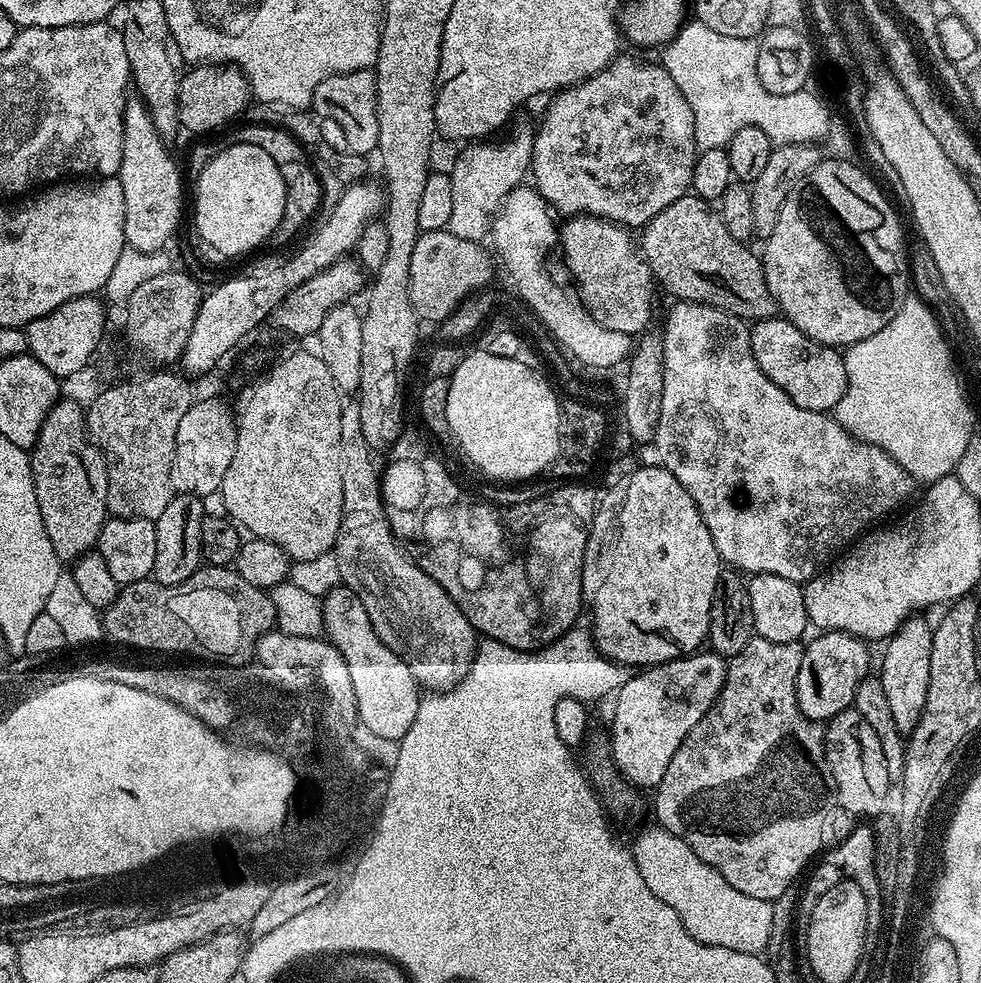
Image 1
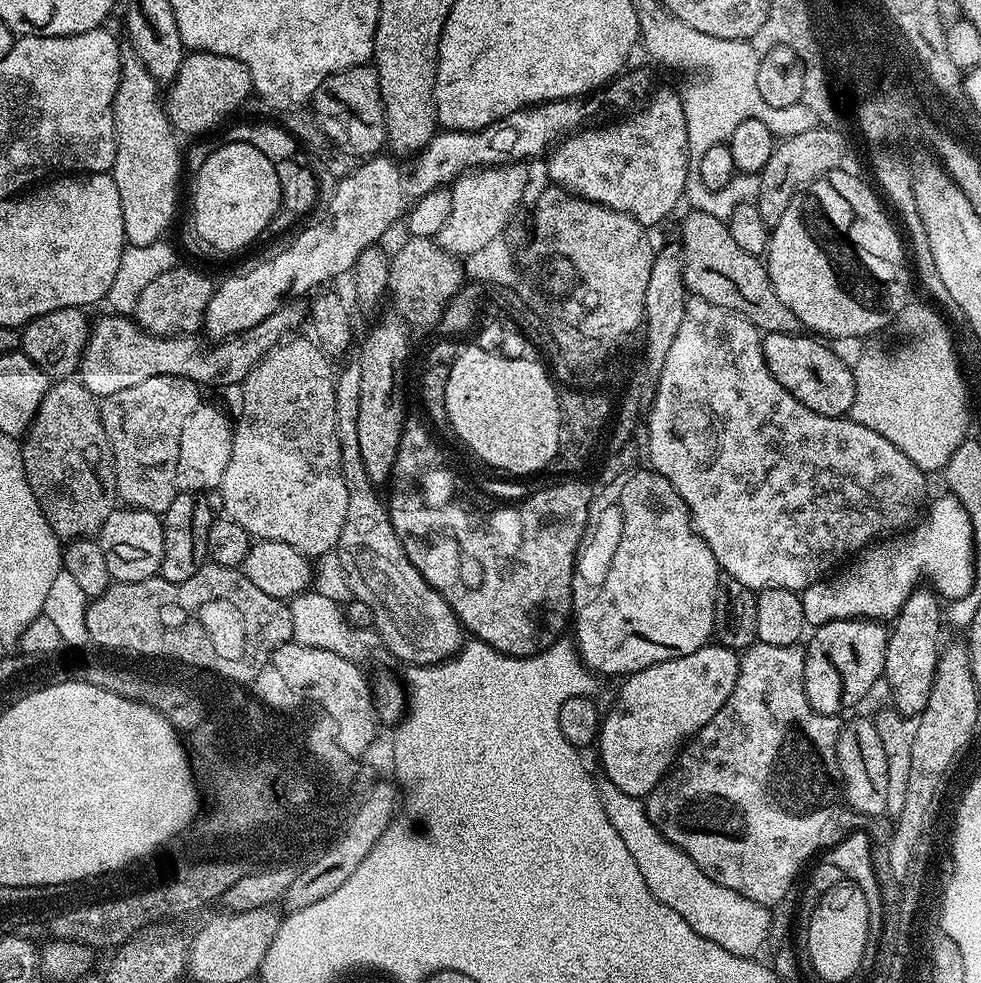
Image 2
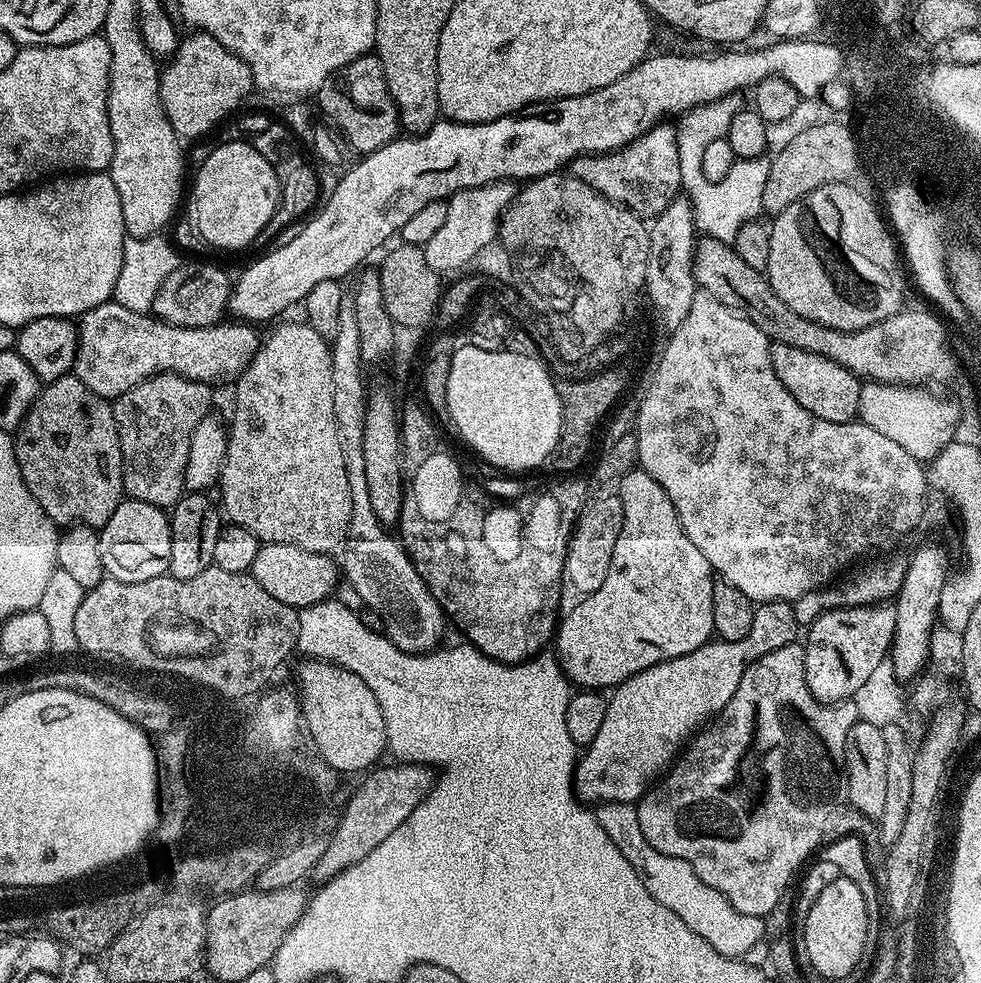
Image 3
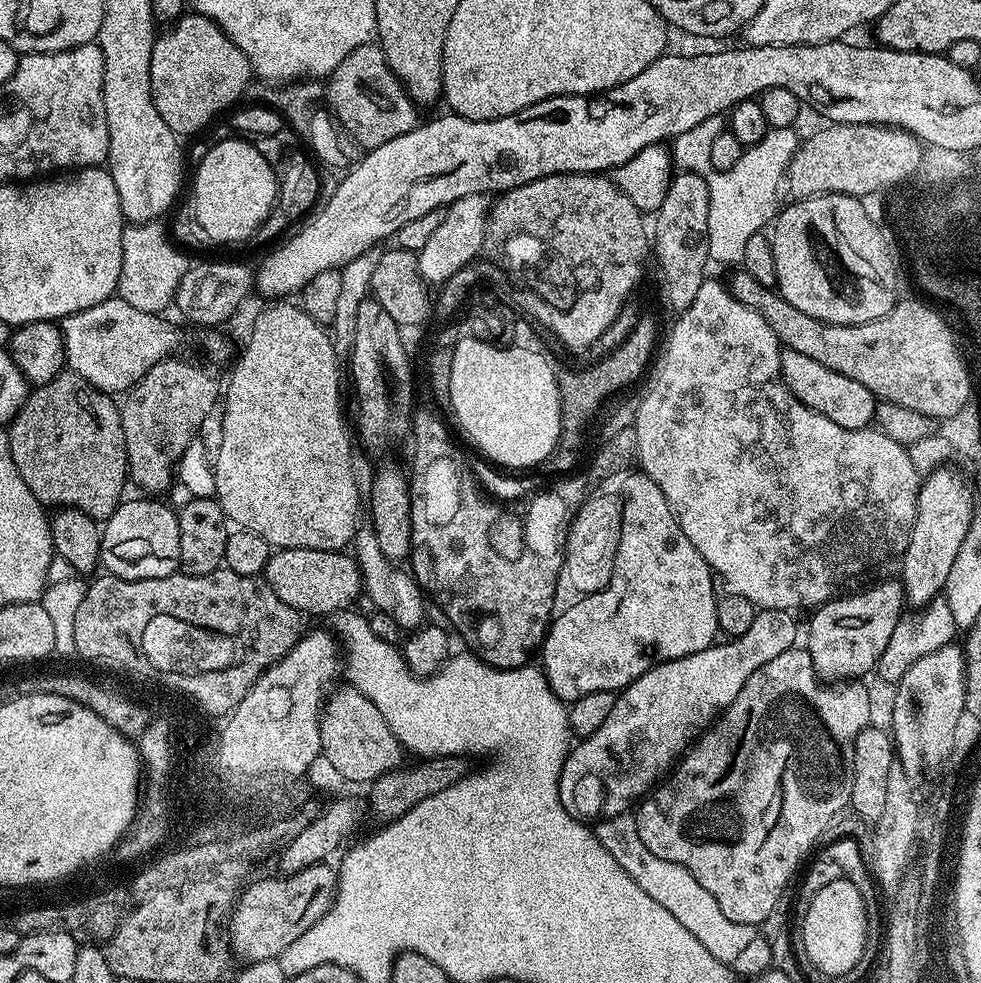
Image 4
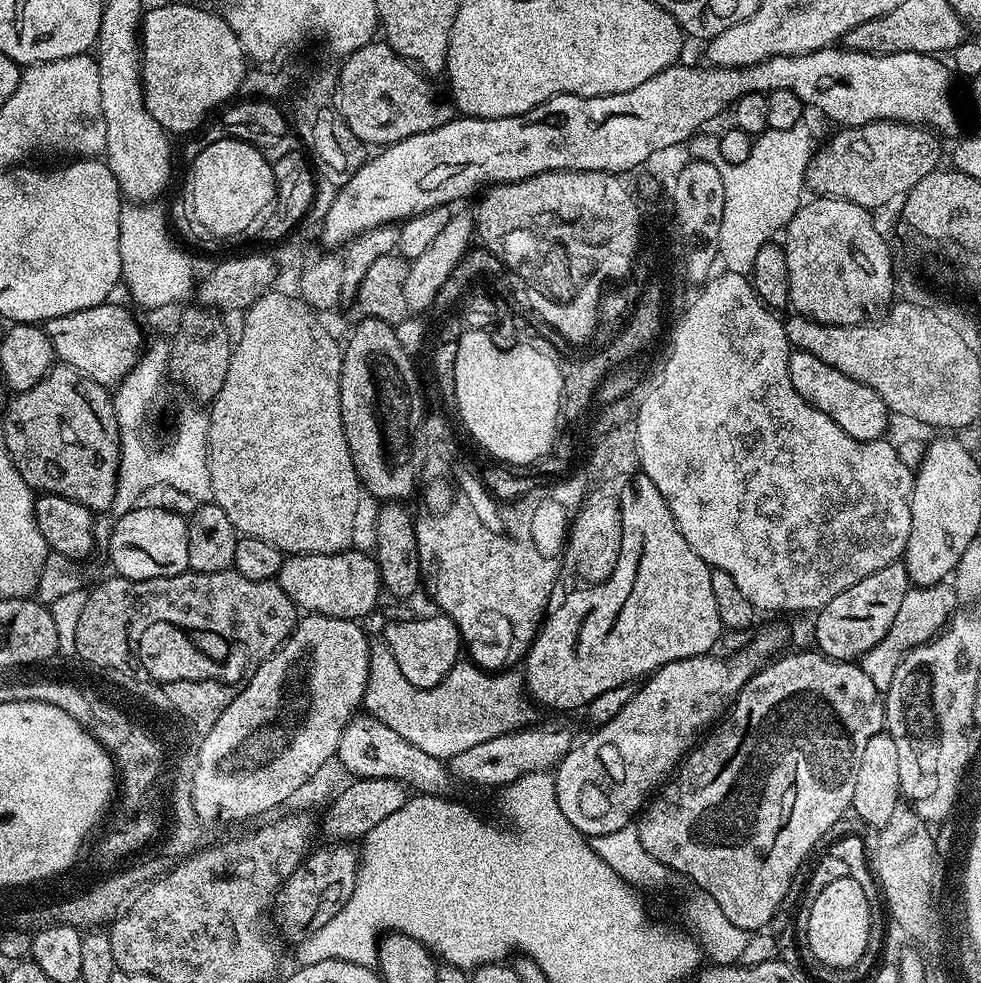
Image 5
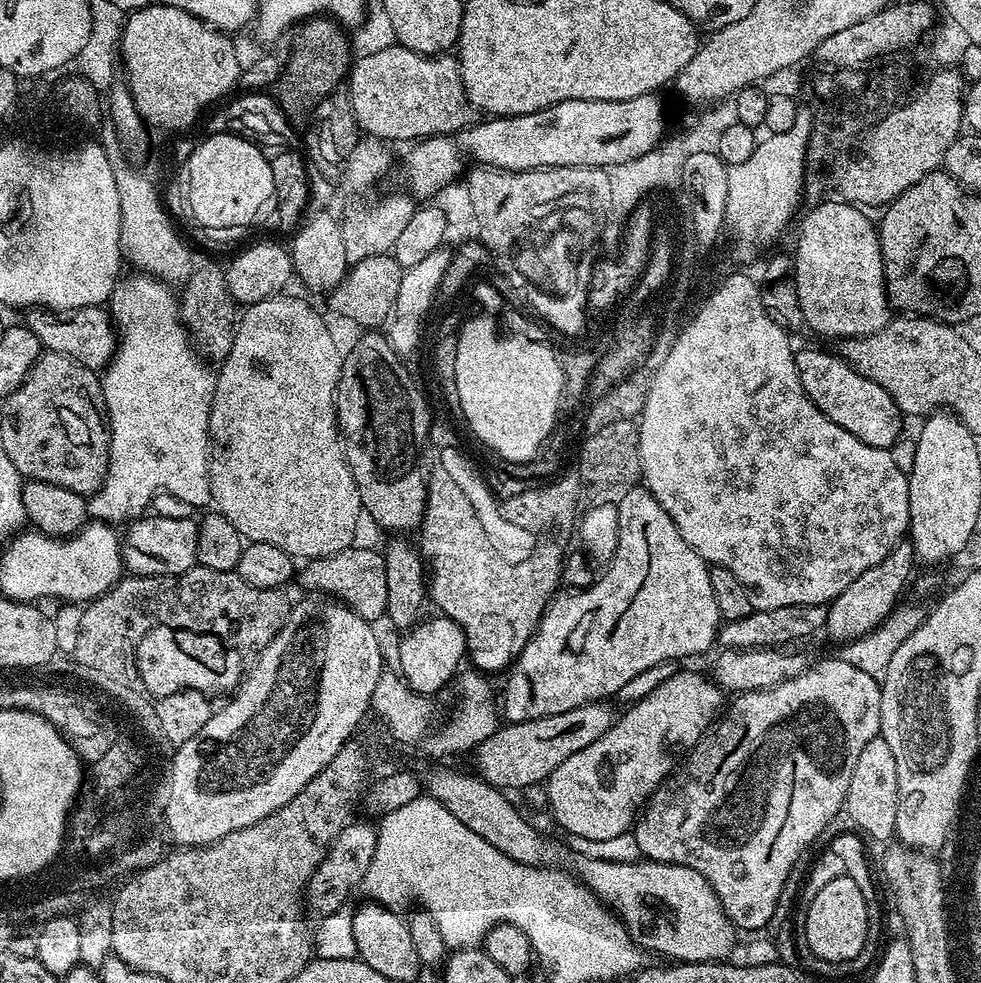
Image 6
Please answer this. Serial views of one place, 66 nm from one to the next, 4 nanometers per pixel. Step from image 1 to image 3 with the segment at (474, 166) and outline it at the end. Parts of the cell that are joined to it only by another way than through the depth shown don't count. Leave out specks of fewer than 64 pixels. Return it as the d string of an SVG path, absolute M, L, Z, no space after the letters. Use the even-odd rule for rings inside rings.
M495 180L492 184L467 188L448 197L446 226L441 226L434 233L434 238L430 238L430 242L422 246L424 260L435 272L441 274L447 274L447 272L456 274L467 269L478 250L497 239L498 218L504 216L504 211L516 199L517 191L515 183Z

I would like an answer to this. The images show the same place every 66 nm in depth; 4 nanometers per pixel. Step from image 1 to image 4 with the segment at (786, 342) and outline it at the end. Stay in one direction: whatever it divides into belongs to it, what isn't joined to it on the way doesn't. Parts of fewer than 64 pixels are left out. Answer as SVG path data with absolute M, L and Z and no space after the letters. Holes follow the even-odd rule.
M798 350L781 351L780 365L782 378L790 394L794 394L798 402L810 406L810 410L818 414L826 414L830 422L838 422L838 426L846 426L846 430L858 430L869 427L876 420L878 407L876 395L866 390L866 386L854 382L854 378L846 378L846 374L838 374L838 370L829 370L826 366L798 354Z

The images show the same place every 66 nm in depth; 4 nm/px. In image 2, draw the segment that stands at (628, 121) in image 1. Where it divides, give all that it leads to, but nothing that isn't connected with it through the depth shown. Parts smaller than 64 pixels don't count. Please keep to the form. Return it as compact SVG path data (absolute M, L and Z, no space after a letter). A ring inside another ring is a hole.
M660 88L655 92L656 89L647 97L648 105L638 109L629 120L620 120L605 128L585 127L559 141L547 157L548 176L552 179L549 181L555 187L571 192L573 196L580 196L583 200L618 210L622 214L630 214L645 226L662 223L675 210L676 203L685 199L690 179L690 161L683 99L668 88Z

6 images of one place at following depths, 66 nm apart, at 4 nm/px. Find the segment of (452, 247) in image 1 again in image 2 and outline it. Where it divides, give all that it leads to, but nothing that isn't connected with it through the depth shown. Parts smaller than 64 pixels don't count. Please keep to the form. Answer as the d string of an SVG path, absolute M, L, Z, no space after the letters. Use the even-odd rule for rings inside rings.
M408 236L405 244L391 253L390 282L388 296L394 307L395 315L403 318L409 325L420 328L439 325L442 314L466 282L463 263L457 257L442 250L435 239L427 240Z

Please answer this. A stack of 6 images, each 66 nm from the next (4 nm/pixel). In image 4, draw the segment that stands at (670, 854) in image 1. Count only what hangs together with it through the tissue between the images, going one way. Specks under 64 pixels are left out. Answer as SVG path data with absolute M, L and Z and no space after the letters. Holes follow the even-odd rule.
M625 814L613 816L611 820L601 820L594 831L598 842L602 842L602 846L606 846L606 850L614 856L614 862L618 862L618 866L622 866L622 870L626 870L626 874L630 874L630 878L634 878L634 882L638 882L638 886L642 886L642 890L654 898L654 902L670 910L670 914L674 914L674 918L678 918L678 922L682 922L682 926L686 926L686 930L690 930L690 934L694 934L694 938L698 938L698 942L702 942L702 946L706 946L714 958L729 966L735 965L735 960L758 936L753 925L730 922L730 918L722 914L718 902L714 902L714 894L698 886L694 874L690 874L686 866L678 866L674 862L666 862L666 858L658 858L658 854L650 854L650 850L642 846L642 838L638 838L635 815Z

